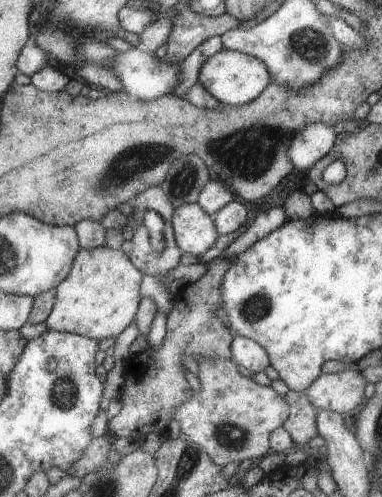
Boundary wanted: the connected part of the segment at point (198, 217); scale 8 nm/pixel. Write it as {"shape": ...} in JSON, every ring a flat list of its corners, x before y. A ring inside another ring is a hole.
{"shape":[[195,203,175,207,172,228,176,242,185,253,201,257,217,241,215,220]]}

